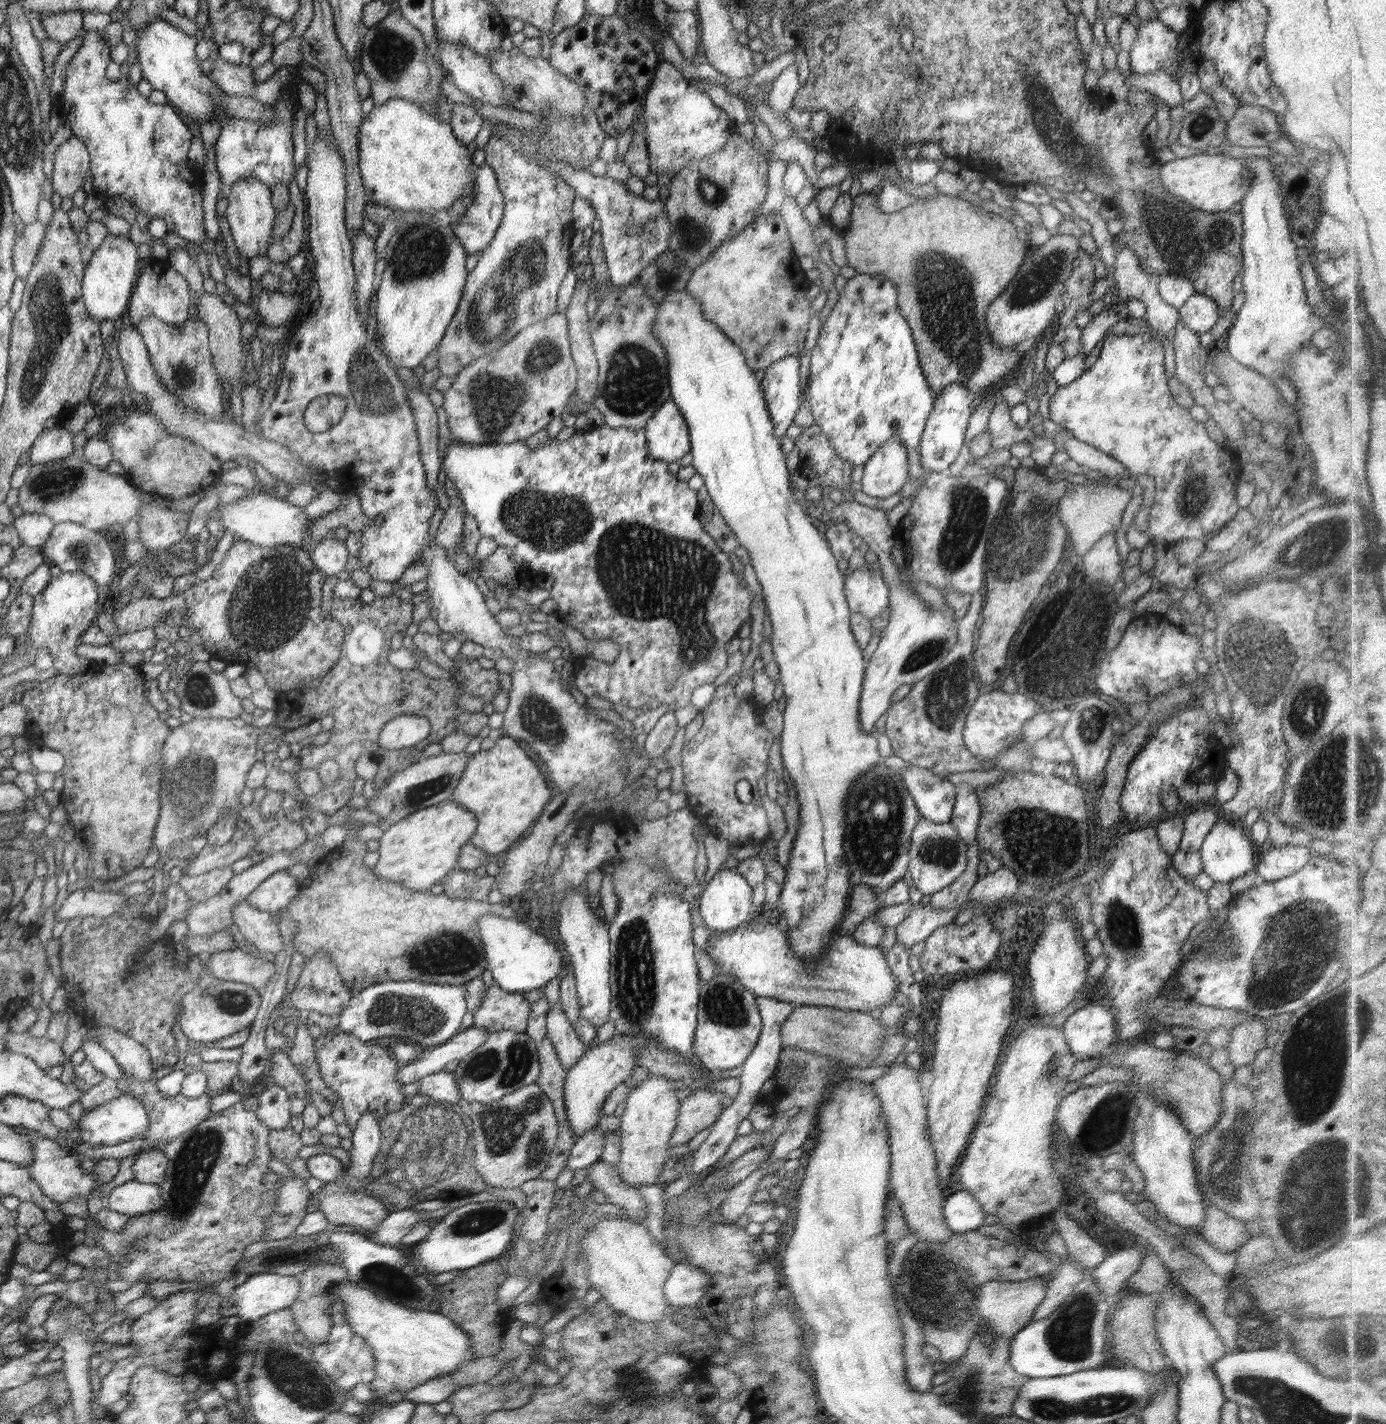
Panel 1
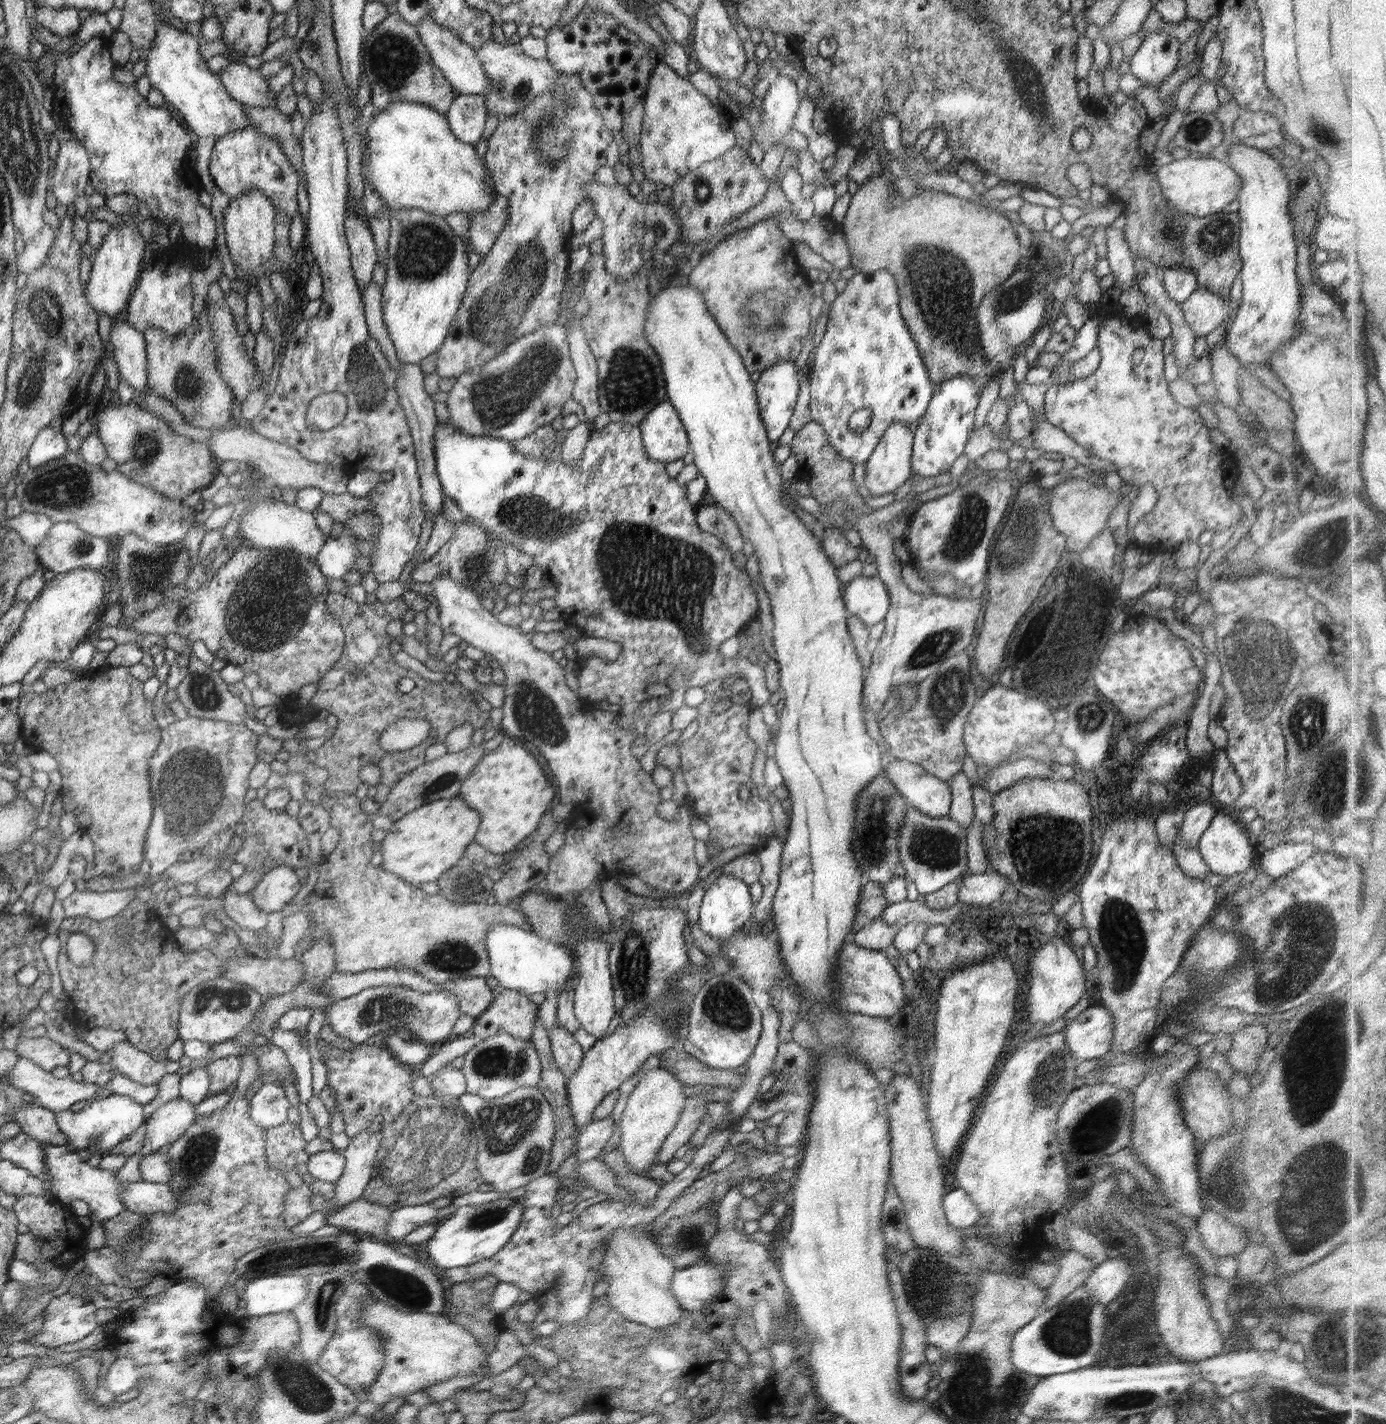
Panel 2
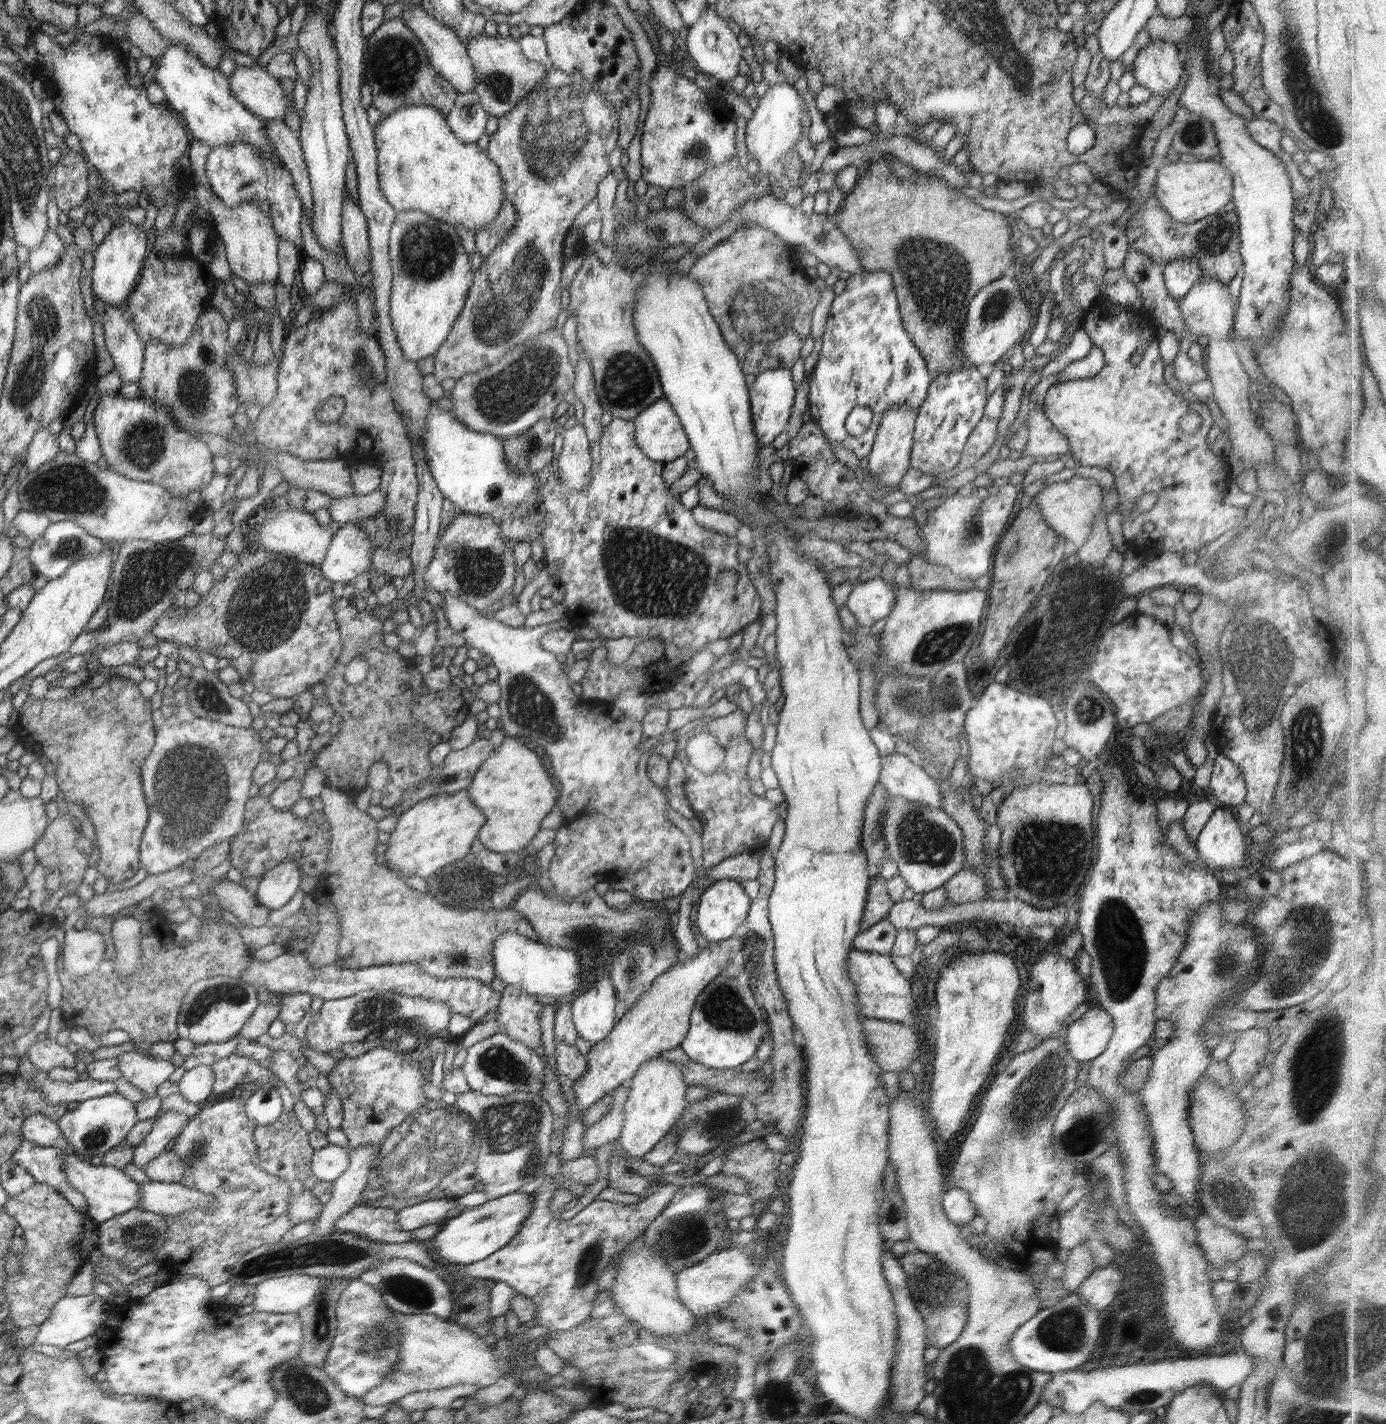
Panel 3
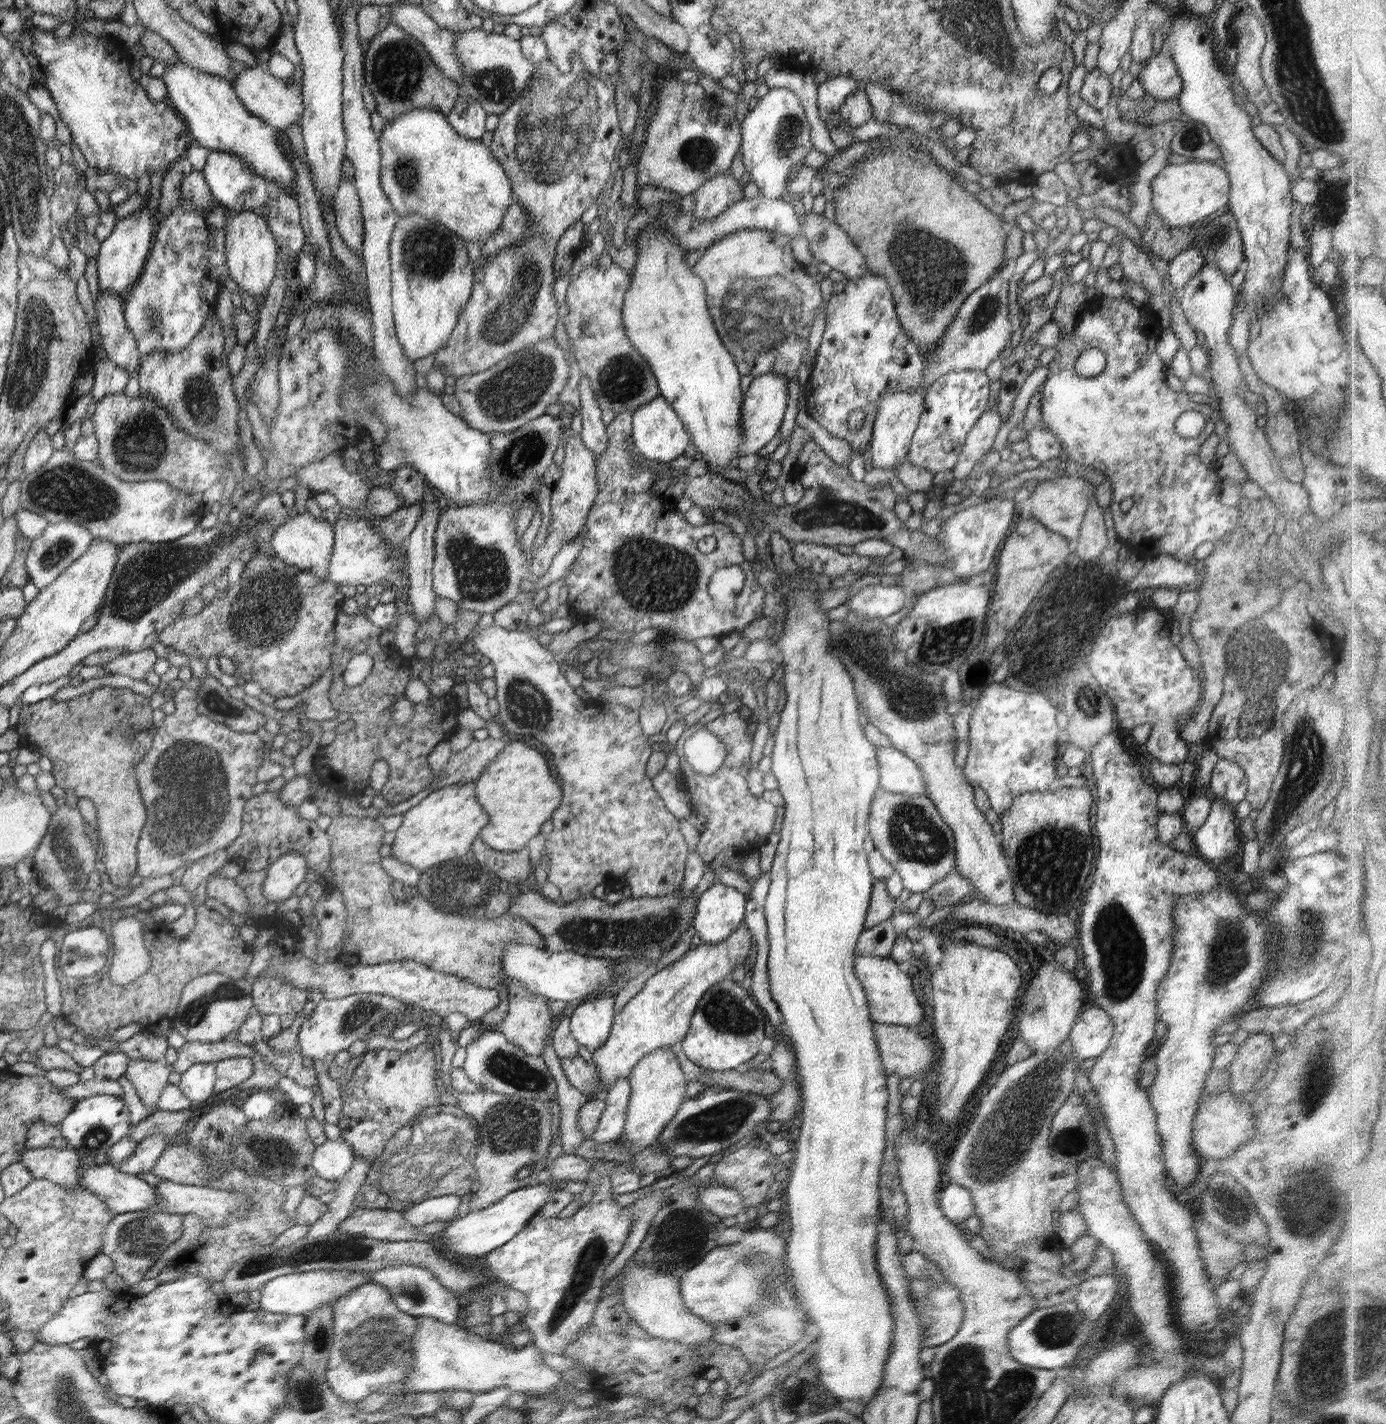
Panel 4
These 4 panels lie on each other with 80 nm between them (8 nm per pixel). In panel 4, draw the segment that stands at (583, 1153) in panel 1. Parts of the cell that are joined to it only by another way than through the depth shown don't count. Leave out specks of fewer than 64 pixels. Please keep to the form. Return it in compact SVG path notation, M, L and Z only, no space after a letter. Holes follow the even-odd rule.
M618 1078L603 1094L605 1109L597 1129L591 1134L597 1143L618 1141L623 1134L627 1119L627 1108L631 1095L631 1084L627 1078Z

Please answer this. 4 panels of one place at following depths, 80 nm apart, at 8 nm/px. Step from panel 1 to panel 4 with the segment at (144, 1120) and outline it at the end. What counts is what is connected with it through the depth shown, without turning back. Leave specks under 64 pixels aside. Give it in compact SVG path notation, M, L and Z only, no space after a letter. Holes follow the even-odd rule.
M100 1095L79 1100L75 1108L59 1125L68 1146L75 1148L84 1162L94 1163L94 1157L104 1154L116 1142L128 1136L131 1130L130 1107L122 1097Z

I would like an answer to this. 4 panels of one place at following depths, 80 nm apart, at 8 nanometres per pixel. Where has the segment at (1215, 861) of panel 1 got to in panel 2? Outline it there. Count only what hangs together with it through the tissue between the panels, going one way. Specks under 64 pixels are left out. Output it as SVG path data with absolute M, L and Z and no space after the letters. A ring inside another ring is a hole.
M1227 810L1220 811L1214 816L1212 824L1202 834L1197 848L1211 874L1230 878L1235 874L1246 873L1251 868L1257 846L1246 827L1236 821L1235 814Z

